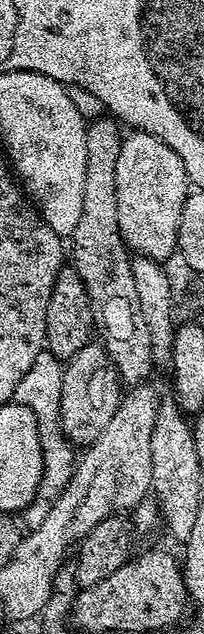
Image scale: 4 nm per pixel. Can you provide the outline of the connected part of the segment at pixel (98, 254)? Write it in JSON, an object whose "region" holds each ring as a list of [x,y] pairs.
{"region":[[[103,114],[87,121],[86,186],[82,193],[82,214],[70,238],[70,264],[92,299],[94,328],[108,357],[114,362],[121,381],[135,386],[149,379],[154,361],[150,330],[131,273],[133,257],[118,230],[118,150],[123,141],[121,125],[111,115]]]}

